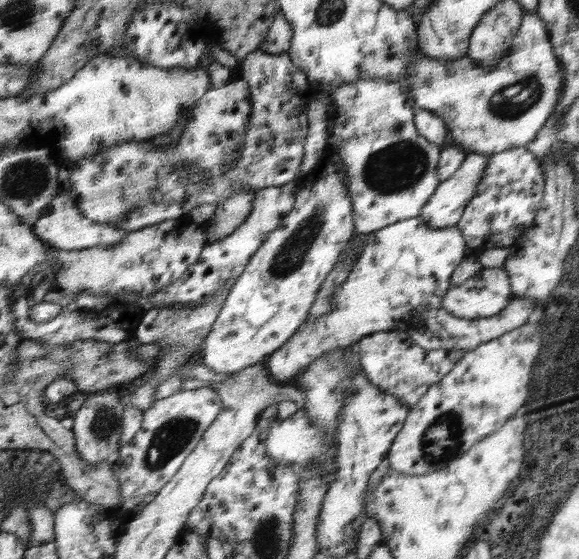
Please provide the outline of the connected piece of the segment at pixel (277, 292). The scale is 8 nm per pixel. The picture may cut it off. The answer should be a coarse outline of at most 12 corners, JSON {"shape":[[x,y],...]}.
{"shape":[[346,167],[309,171],[229,290],[203,365],[291,340],[354,235]]}

